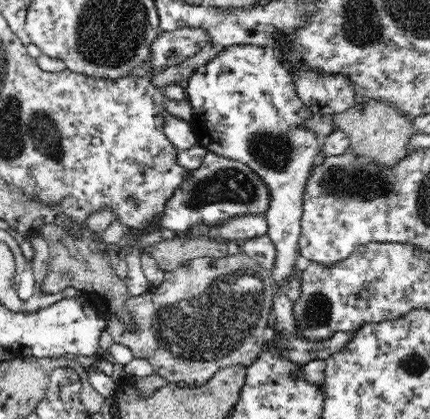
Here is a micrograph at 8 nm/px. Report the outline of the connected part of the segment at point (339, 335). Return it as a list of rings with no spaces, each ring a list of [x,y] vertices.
[[[295,268],[292,276],[289,276],[283,285],[275,285],[275,299],[273,305],[273,317],[270,325],[270,330],[274,329],[274,339],[278,343],[278,347],[282,349],[281,356],[299,366],[305,366],[314,360],[327,360],[331,355],[341,351],[345,344],[354,336],[354,332],[341,331],[333,334],[333,337],[325,339],[325,341],[310,341],[300,337],[297,333],[296,321],[294,321],[293,305],[298,297],[301,297],[301,283],[300,274],[301,270]]]

